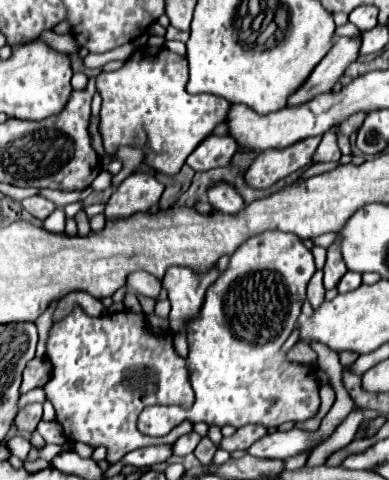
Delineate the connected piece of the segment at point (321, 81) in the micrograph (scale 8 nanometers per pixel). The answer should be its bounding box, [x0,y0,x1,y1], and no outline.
[286,38,360,106]

